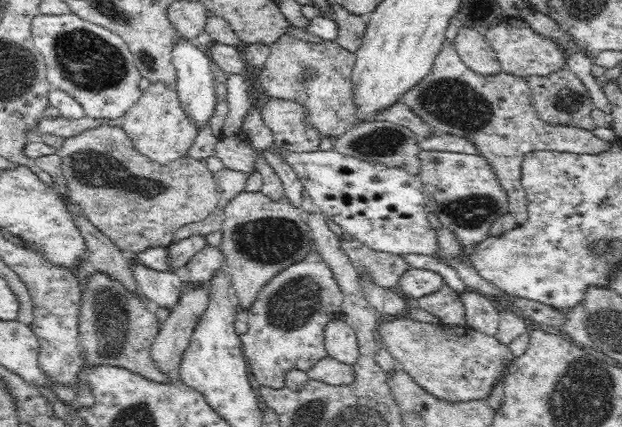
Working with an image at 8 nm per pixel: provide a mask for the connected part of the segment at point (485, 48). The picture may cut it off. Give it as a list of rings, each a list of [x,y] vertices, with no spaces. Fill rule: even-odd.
[[[460,25],[454,47],[465,65],[483,76],[493,76],[502,71],[496,53],[483,33]]]

